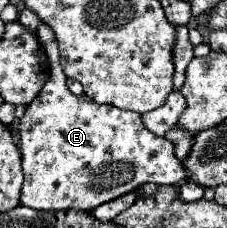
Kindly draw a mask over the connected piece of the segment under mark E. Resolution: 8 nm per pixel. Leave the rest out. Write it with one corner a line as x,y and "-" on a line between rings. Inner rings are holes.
40,23
38,39
50,59
50,79
46,81
44,89
38,93
36,101
26,107
24,117
20,119
20,151
22,151
22,167
24,167
24,185
20,203
40,211
66,211
66,209
82,209
92,211
98,205
112,201
120,195
126,195
140,187
142,183
156,183
156,185
178,185
186,179
186,170
178,157
174,155
174,145
150,133
140,113
120,111
112,105
94,103
90,97
70,93
66,85
64,71
60,67
60,51
54,31

